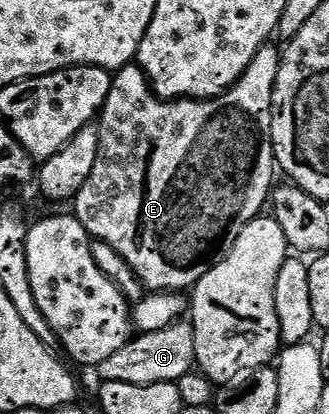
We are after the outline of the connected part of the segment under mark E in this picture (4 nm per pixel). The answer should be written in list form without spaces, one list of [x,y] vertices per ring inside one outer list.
[[[266,44],[261,51],[251,60],[247,72],[232,88],[220,94],[217,98],[178,98],[166,100],[160,98],[150,87],[149,78],[136,64],[121,67],[113,74],[111,92],[107,92],[107,100],[103,104],[99,121],[96,123],[99,136],[99,152],[95,156],[95,168],[91,168],[91,176],[87,176],[87,184],[79,188],[75,199],[75,217],[81,221],[86,234],[90,239],[111,244],[119,256],[123,256],[125,263],[137,273],[137,278],[146,291],[180,291],[185,292],[196,286],[198,280],[211,269],[214,264],[221,261],[229,250],[239,240],[239,232],[251,220],[255,220],[266,209],[271,198],[271,191],[275,185],[275,159],[273,157],[273,145],[271,144],[271,120],[273,119],[273,89],[275,88],[275,76],[279,72],[281,63],[281,50]]]

